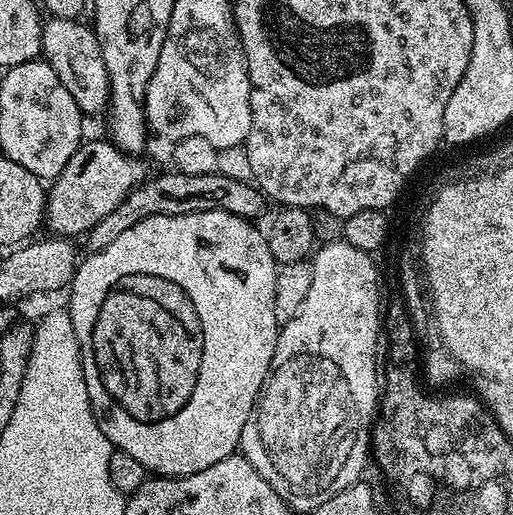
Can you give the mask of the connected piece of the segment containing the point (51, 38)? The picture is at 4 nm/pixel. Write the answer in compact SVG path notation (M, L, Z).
M49 18L42 29L42 45L40 46L43 58L58 73L58 81L66 85L70 97L78 105L78 109L85 116L96 115L108 106L108 74L106 65L102 61L100 42L96 39L95 30L88 27L80 19L53 19Z

